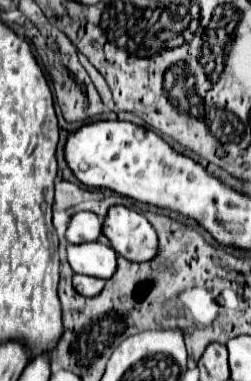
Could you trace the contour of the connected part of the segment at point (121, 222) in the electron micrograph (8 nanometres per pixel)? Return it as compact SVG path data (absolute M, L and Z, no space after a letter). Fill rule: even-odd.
M122 205L110 207L102 231L110 239L114 251L128 261L140 263L156 257L158 235L142 213Z

